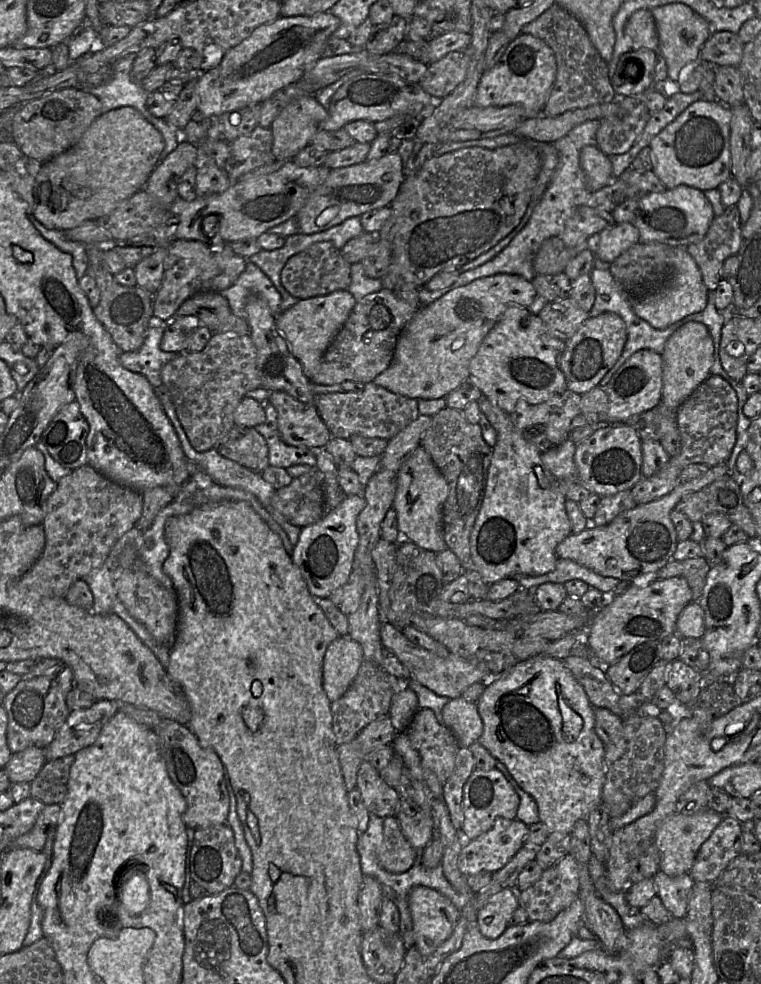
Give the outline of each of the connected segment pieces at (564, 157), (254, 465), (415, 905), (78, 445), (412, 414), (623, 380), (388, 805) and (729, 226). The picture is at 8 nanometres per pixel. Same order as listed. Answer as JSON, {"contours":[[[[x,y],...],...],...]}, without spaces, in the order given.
{"contours":[[[[590,120],[579,124],[573,128],[567,135],[554,142],[559,161],[552,176],[552,179],[543,193],[541,200],[535,206],[530,219],[524,228],[512,239],[512,241],[493,259],[483,265],[469,271],[460,273],[457,280],[450,286],[430,291],[427,288],[420,287],[418,295],[420,306],[427,306],[438,300],[448,292],[467,285],[475,279],[492,276],[499,273],[519,275],[529,282],[532,282],[536,276],[532,261],[538,251],[541,243],[552,236],[559,236],[565,227],[567,220],[579,206],[586,206],[590,195],[585,183],[585,175],[580,165],[580,151],[584,146],[596,146],[596,132],[600,126],[600,120]]],[[[254,428],[234,440],[220,442],[217,451],[253,472],[262,473],[269,466],[267,443]]],[[[414,886],[408,898],[414,945],[424,956],[433,954],[450,937],[461,911],[446,896],[427,886]]],[[[75,400],[63,406],[41,436],[50,456],[71,470],[88,464],[86,438],[89,425]]],[[[374,382],[365,384],[362,392],[341,392],[317,394],[314,406],[330,431],[332,438],[350,439],[354,435],[390,440],[419,416],[418,400],[391,392]]],[[[643,349],[629,357],[605,387],[609,399],[609,408],[606,414],[607,424],[625,424],[630,417],[658,407],[661,404],[662,374],[661,354]]],[[[365,759],[358,770],[356,789],[361,793],[368,812],[380,818],[396,816],[400,797],[395,788],[389,786],[370,762]]],[[[738,206],[725,207],[720,216],[715,216],[705,236],[698,242],[687,246],[688,253],[699,267],[702,279],[709,291],[715,291],[722,278],[722,268],[726,259],[735,255],[743,240],[742,223]]]]}

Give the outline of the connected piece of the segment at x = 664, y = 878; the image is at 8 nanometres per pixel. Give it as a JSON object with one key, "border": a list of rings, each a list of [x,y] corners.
{"border":[[[658,871],[653,880],[657,896],[661,899],[664,907],[674,918],[685,918],[689,896],[695,883],[690,874],[672,877]]]}

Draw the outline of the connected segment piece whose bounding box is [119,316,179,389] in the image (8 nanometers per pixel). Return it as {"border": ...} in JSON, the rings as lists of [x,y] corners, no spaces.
{"border":[[[152,316],[142,346],[136,351],[122,352],[119,357],[123,368],[145,376],[153,389],[163,384],[162,367],[179,355],[174,352],[164,352],[160,348],[160,342],[168,323]]]}

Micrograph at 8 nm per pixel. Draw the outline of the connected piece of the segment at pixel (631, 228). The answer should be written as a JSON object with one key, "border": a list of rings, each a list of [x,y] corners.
{"border":[[[632,223],[615,224],[601,231],[595,241],[592,240],[592,250],[601,261],[611,264],[633,244],[640,242],[640,233]]]}

